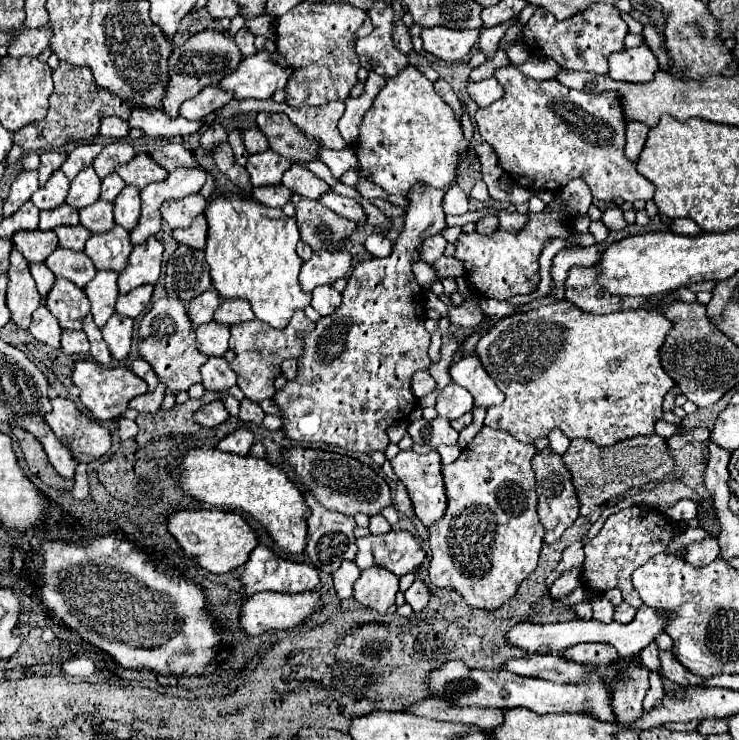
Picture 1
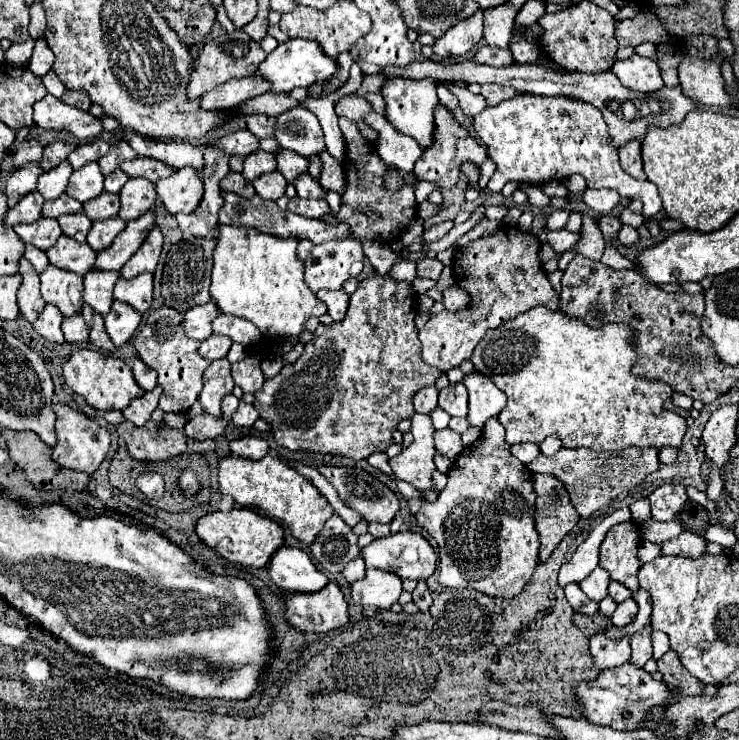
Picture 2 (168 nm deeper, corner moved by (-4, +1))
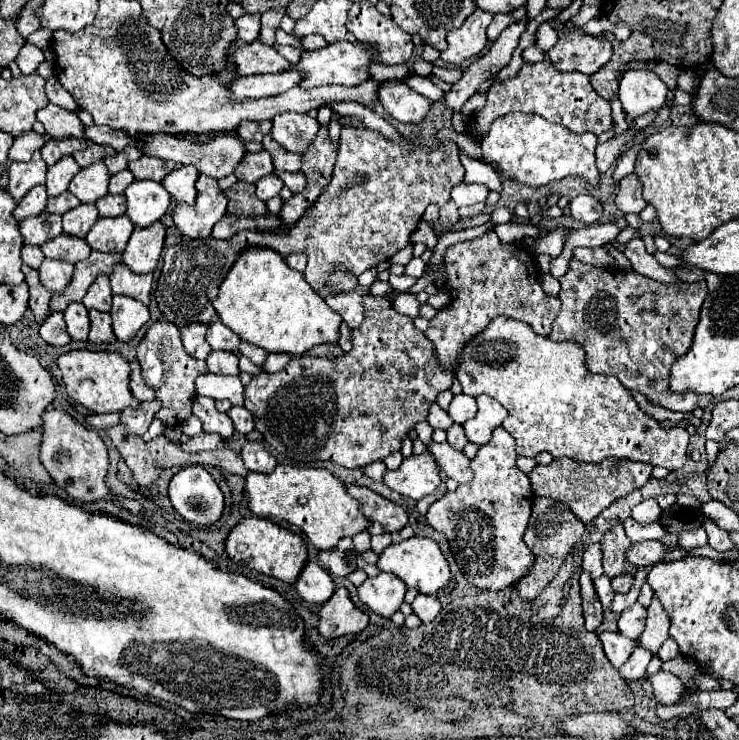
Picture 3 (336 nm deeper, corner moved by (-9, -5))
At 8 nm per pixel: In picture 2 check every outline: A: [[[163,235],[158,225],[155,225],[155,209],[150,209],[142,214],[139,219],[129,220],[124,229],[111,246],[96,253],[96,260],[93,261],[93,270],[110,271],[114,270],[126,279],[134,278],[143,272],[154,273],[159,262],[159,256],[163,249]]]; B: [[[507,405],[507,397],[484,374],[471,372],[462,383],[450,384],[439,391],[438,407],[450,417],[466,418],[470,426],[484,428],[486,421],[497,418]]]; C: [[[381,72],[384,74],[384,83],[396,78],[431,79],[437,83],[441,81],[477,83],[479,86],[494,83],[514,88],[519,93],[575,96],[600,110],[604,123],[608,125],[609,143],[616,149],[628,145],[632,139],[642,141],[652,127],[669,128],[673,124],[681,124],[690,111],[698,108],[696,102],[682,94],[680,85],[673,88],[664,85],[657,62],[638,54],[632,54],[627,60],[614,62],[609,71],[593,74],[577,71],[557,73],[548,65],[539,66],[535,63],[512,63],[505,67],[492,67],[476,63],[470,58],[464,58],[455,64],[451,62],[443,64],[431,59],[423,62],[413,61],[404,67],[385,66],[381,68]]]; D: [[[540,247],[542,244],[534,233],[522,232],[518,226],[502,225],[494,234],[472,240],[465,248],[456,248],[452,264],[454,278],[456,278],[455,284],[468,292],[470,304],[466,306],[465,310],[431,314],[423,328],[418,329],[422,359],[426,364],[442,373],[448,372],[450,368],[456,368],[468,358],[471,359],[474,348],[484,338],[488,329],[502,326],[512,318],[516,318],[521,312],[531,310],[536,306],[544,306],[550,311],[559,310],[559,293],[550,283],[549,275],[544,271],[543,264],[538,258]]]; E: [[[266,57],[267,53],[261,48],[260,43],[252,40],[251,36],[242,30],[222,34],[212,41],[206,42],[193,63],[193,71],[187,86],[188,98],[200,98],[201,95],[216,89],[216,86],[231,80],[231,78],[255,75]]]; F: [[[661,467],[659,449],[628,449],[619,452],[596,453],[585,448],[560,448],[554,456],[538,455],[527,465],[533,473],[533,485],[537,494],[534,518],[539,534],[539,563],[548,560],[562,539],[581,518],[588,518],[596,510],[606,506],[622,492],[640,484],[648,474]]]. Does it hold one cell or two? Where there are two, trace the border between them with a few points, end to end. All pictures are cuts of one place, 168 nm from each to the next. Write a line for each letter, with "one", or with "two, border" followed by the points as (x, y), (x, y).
A: two, border (155, 225), (147, 232), (140, 245), (123, 264), (119, 273)
B: two, border (463, 382), (468, 395), (468, 410), (465, 417)
C: two, border (609, 70), (625, 88), (632, 92), (650, 93), (664, 86)
D: one
E: one
F: two, border (533, 475), (545, 473), (559, 479), (563, 483), (571, 505), (581, 516)

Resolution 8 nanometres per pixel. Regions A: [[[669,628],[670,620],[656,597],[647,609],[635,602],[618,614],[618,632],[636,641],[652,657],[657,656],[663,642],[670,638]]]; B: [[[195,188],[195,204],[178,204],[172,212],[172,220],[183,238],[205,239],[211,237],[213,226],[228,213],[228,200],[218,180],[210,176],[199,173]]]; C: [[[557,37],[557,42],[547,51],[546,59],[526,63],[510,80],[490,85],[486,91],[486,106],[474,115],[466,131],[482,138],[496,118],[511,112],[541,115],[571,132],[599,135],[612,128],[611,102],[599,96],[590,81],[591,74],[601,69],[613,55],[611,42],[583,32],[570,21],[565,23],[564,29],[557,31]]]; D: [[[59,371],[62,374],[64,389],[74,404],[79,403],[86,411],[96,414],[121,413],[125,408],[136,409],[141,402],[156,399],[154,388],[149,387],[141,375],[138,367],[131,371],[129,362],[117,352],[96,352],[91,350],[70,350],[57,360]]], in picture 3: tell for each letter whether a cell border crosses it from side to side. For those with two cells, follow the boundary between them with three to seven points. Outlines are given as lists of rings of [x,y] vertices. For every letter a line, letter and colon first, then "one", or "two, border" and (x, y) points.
A: two, border (646, 609), (645, 625), (637, 641)
B: one
C: two, border (547, 57), (560, 71), (580, 71), (589, 77)
D: two, border (131, 371), (129, 373), (129, 391), (139, 403)

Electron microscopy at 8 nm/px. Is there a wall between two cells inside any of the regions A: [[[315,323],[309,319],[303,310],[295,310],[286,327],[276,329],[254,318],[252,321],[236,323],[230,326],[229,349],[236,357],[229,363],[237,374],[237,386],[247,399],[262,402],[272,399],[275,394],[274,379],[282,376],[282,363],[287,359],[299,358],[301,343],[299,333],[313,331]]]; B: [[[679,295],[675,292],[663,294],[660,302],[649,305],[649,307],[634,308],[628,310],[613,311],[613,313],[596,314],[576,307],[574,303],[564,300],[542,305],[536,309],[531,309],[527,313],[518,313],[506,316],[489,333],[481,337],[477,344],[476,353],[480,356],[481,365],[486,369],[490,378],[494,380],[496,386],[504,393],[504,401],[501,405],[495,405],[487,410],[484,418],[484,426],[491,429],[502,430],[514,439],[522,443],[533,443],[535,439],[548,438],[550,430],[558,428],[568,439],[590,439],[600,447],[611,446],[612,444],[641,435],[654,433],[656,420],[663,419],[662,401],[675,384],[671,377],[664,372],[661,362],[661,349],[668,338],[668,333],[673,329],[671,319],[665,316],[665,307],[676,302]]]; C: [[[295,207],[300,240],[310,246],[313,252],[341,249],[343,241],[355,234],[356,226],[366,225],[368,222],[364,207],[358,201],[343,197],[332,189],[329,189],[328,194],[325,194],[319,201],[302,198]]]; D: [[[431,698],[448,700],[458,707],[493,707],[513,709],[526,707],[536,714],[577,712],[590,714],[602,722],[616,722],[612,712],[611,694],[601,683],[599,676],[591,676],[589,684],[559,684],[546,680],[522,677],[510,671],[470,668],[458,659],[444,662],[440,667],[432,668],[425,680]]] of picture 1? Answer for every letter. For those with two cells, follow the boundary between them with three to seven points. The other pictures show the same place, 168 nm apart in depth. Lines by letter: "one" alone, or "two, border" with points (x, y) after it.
A: one
B: one
C: two, border (319, 202), (338, 214), (357, 224)
D: one

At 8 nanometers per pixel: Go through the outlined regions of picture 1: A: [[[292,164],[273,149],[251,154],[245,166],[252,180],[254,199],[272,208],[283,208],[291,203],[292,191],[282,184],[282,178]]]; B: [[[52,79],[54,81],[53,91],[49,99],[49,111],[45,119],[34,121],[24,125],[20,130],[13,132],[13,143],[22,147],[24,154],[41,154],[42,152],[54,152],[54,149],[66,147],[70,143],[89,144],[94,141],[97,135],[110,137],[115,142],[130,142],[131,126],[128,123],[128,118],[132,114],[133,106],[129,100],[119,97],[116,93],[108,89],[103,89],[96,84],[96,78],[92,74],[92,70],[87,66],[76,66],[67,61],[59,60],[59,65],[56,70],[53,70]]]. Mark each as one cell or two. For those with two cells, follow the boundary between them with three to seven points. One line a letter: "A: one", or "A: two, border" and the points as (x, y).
A: two, border (281, 184), (267, 185), (253, 188)
B: two, border (127, 120), (120, 116), (108, 115), (99, 124), (99, 133)

